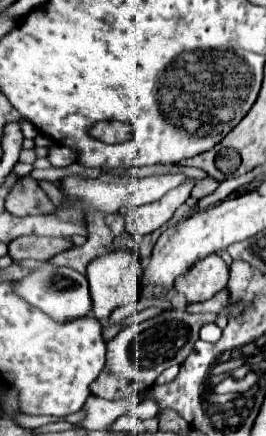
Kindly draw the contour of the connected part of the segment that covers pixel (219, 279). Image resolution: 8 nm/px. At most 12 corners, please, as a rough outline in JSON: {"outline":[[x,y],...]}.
{"outline":[[218,254],[198,260],[174,282],[188,302],[212,298],[228,282]]}

